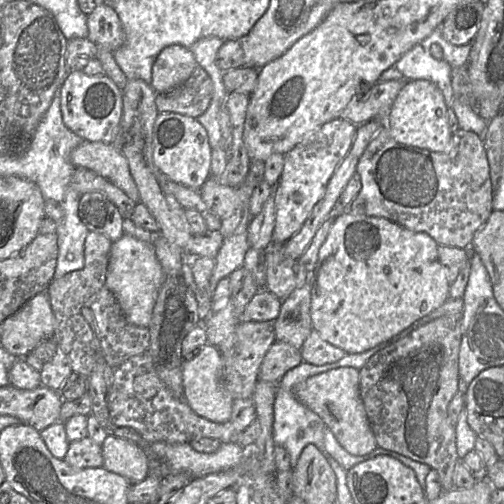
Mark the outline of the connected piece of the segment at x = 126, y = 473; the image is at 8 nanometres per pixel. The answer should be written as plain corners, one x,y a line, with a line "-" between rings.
107,436
102,444
103,467
136,484
148,476
148,455
133,442

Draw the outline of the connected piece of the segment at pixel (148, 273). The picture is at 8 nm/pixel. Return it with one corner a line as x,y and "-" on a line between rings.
126,234
112,242
106,271
106,286
117,299
129,323
139,327
149,326
162,277
162,268
152,242
140,241

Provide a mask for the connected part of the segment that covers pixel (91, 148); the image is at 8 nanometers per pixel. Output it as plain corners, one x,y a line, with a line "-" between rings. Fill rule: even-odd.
83,140
70,154
75,167
83,167
112,182
138,203
139,192
130,174
126,158
112,143

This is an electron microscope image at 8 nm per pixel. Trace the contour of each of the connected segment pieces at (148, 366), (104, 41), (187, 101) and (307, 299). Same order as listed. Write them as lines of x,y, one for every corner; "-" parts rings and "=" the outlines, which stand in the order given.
144,352
140,355
136,355
129,358
119,367
114,369
113,383
111,387
108,389
108,393
107,393
107,406
110,414
110,419
115,426
129,427
136,430
143,437
143,439
149,444
158,442
158,441
164,441
168,443
189,443
194,438
200,438
200,437
218,439
221,443
238,443
239,434
242,433
242,432
237,432
230,421
227,421
225,423
215,423
195,414
192,411
192,409
189,407
188,403
186,402
184,393
183,393
183,398
176,397
174,393
161,381
161,379
158,377
154,369
152,358
147,352
=
108,4
97,6
87,15
88,38
96,45
102,45
114,52
125,41
120,18
=
199,65
180,86
155,96
159,113
174,112
197,118
209,107
213,94
213,83
208,73
=
306,282
282,301
274,331
277,341
301,349
312,329
311,285

